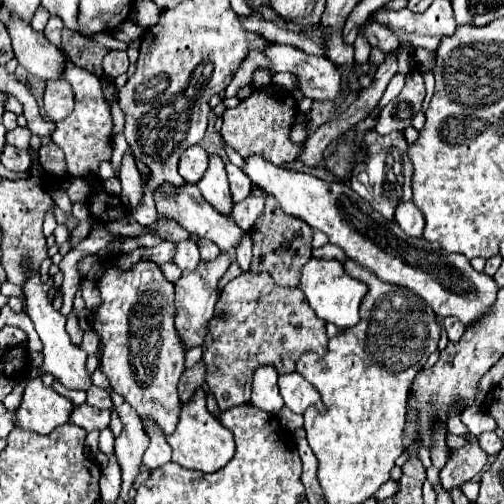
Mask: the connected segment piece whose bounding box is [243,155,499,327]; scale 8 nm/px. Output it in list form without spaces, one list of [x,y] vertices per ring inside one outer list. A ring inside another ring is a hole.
[[[249,155],[243,173],[257,189],[275,197],[285,213],[305,221],[311,229],[323,231],[329,243],[341,247],[349,259],[357,259],[379,279],[421,295],[439,317],[453,315],[469,327],[493,307],[499,291],[493,277],[475,271],[461,253],[447,253],[439,243],[405,235],[397,223],[373,211],[371,203],[361,199],[347,183],[323,181],[309,173],[289,171],[265,161],[261,155]]]

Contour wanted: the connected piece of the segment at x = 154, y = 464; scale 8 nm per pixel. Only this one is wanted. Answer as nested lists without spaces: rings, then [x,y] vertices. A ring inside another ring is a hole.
[[[157,431],[149,433],[149,437],[151,437],[151,443],[143,455],[143,465],[147,465],[149,469],[157,469],[157,467],[171,461],[171,447],[167,445],[165,437]]]

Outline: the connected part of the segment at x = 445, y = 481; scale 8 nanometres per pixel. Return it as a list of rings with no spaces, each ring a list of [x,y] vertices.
[[[467,435],[469,445],[463,449],[453,451],[451,459],[441,469],[441,485],[449,487],[461,487],[463,483],[471,481],[487,463],[487,453],[477,445],[477,437]]]

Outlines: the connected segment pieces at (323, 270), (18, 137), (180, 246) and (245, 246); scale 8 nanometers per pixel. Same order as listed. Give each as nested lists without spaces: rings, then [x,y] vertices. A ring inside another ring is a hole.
[[[311,259],[301,269],[301,283],[299,289],[305,293],[309,307],[315,311],[319,319],[325,323],[333,323],[341,329],[353,327],[359,321],[359,303],[367,291],[367,285],[345,273],[339,261],[325,261],[325,259]]]
[[[17,127],[7,133],[7,143],[17,149],[29,149],[29,137],[31,137],[31,131],[27,127]]]
[[[181,241],[181,243],[177,243],[177,251],[175,251],[173,261],[183,271],[191,271],[199,263],[199,249],[197,249],[197,245],[193,241]]]
[[[245,233],[245,239],[241,239],[241,247],[237,247],[235,251],[237,255],[237,263],[243,271],[249,271],[249,263],[251,263],[251,235]]]

